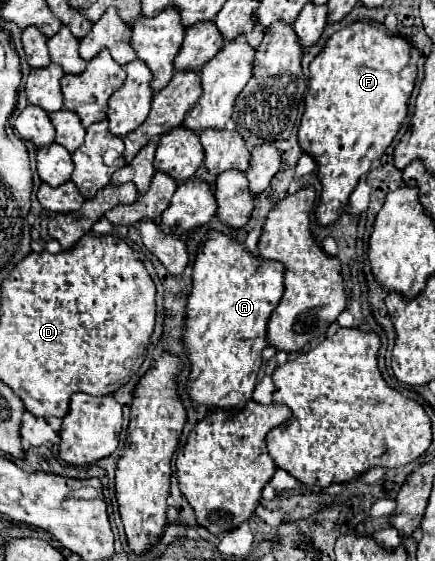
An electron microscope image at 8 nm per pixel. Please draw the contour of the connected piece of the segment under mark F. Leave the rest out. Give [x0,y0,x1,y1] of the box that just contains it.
[299,20,417,226]

